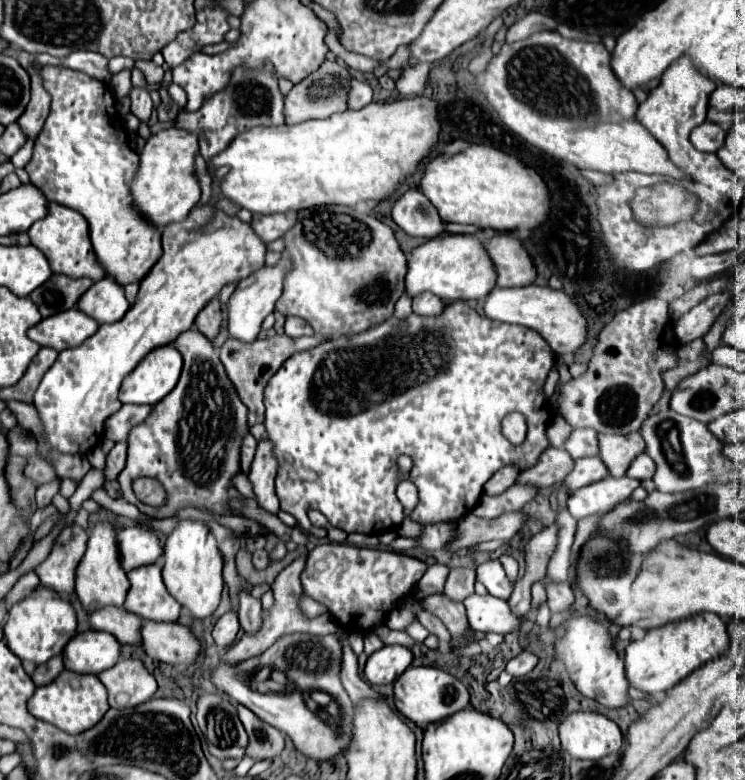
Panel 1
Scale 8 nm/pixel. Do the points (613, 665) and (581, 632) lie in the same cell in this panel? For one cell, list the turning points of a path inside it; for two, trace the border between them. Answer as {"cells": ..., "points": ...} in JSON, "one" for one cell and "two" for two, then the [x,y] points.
{"cells":"one","points":[[600,660],[587,655]]}

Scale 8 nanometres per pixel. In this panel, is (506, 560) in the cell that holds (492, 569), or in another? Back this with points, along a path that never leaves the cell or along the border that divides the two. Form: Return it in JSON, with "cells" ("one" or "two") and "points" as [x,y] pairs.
{"cells":"two","points":[[497,557],[499,562],[501,562],[503,568],[505,569],[507,578],[514,584]]}

